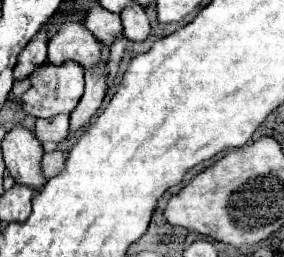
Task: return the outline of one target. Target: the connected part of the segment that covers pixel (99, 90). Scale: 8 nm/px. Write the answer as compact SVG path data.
M102 44L102 62L94 70L86 72L86 90L84 90L84 96L82 96L80 104L70 114L68 138L72 138L80 128L84 128L92 120L92 116L98 112L98 108L104 100L106 76L108 76L108 68L106 68L108 54L110 54L110 48L106 44Z

